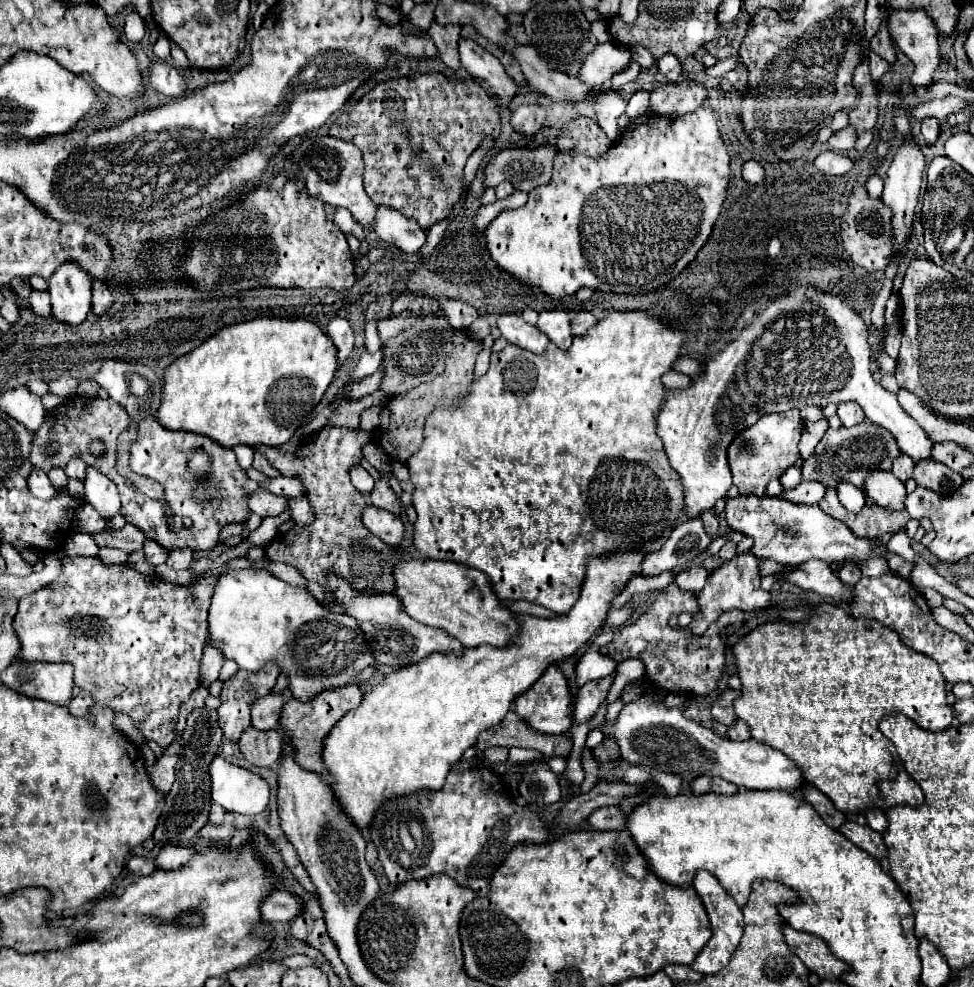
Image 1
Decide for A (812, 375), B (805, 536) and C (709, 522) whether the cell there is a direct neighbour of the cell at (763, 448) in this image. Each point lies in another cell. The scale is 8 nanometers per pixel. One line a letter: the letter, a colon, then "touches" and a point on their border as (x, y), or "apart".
A: touches (748, 428)
B: touches (753, 494)
C: apart

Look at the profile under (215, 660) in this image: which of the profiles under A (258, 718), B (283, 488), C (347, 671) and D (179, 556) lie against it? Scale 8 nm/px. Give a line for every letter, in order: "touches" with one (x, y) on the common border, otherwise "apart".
A: apart
B: apart
C: touches (218, 650)
D: apart

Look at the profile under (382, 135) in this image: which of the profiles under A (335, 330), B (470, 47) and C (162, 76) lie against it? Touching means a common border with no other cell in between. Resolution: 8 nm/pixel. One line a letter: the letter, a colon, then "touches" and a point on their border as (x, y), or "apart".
A: apart
B: touches (490, 95)
C: apart

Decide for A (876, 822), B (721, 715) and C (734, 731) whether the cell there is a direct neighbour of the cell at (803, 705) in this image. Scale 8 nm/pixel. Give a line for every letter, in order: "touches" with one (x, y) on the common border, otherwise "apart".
A: touches (874, 807)
B: touches (734, 711)
C: touches (746, 724)

